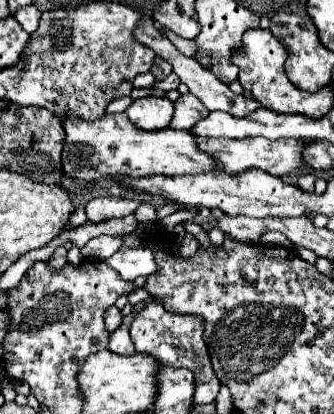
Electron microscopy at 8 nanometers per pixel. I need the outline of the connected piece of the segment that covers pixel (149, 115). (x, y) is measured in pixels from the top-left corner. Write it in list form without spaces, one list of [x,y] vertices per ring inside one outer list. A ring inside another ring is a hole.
[[[147,96],[135,100],[127,108],[129,120],[141,130],[163,130],[173,118],[173,102],[161,96]]]

